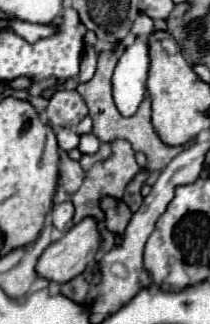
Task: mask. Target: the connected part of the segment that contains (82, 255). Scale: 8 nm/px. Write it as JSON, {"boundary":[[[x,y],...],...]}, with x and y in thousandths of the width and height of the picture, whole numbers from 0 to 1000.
{"boundary":[[[443,670],[395,676],[310,713],[310,725],[243,750],[176,812],[195,855],[233,867],[319,873],[405,836],[405,818],[452,812],[452,787],[481,762],[481,719]]]}

